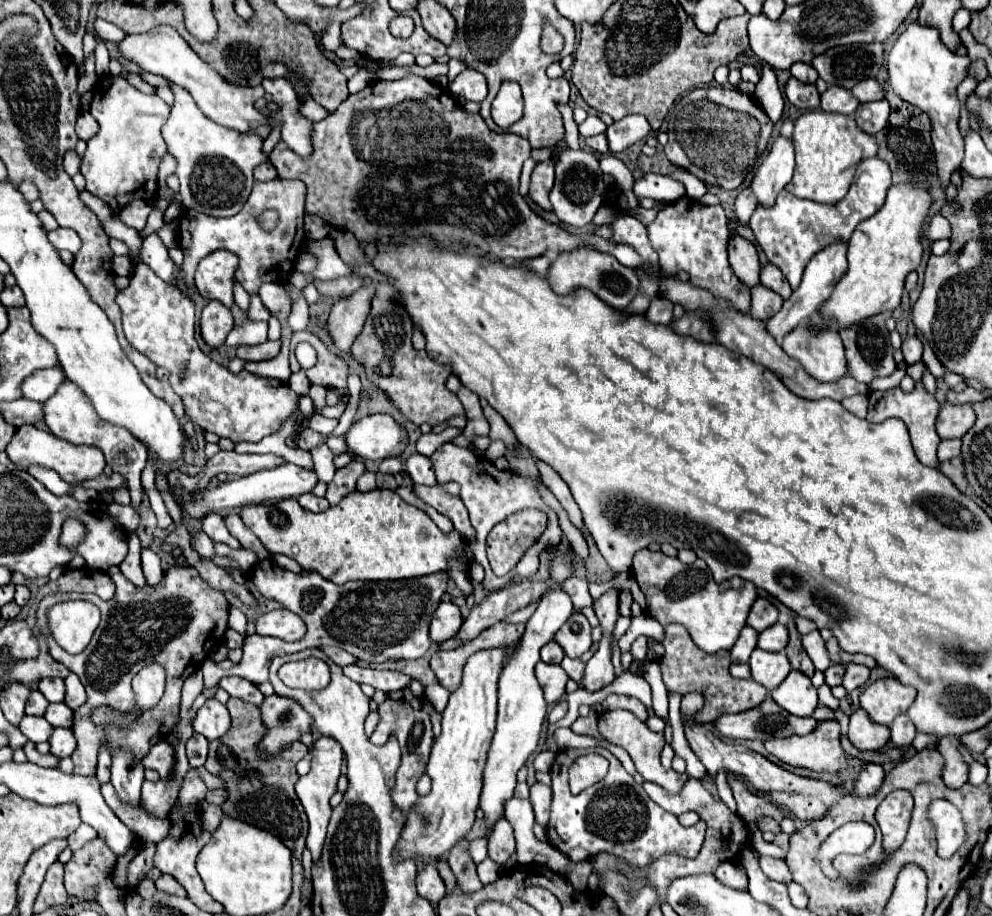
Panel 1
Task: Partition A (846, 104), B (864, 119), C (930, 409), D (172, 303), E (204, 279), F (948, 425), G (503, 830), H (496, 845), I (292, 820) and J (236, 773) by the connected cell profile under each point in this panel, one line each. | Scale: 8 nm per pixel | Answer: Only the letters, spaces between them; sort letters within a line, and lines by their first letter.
A
B
C
D
E
F
G H
I J

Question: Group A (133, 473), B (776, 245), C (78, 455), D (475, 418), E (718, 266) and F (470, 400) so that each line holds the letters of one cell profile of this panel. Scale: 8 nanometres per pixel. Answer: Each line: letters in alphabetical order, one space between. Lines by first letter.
A
B
C
D F
E

